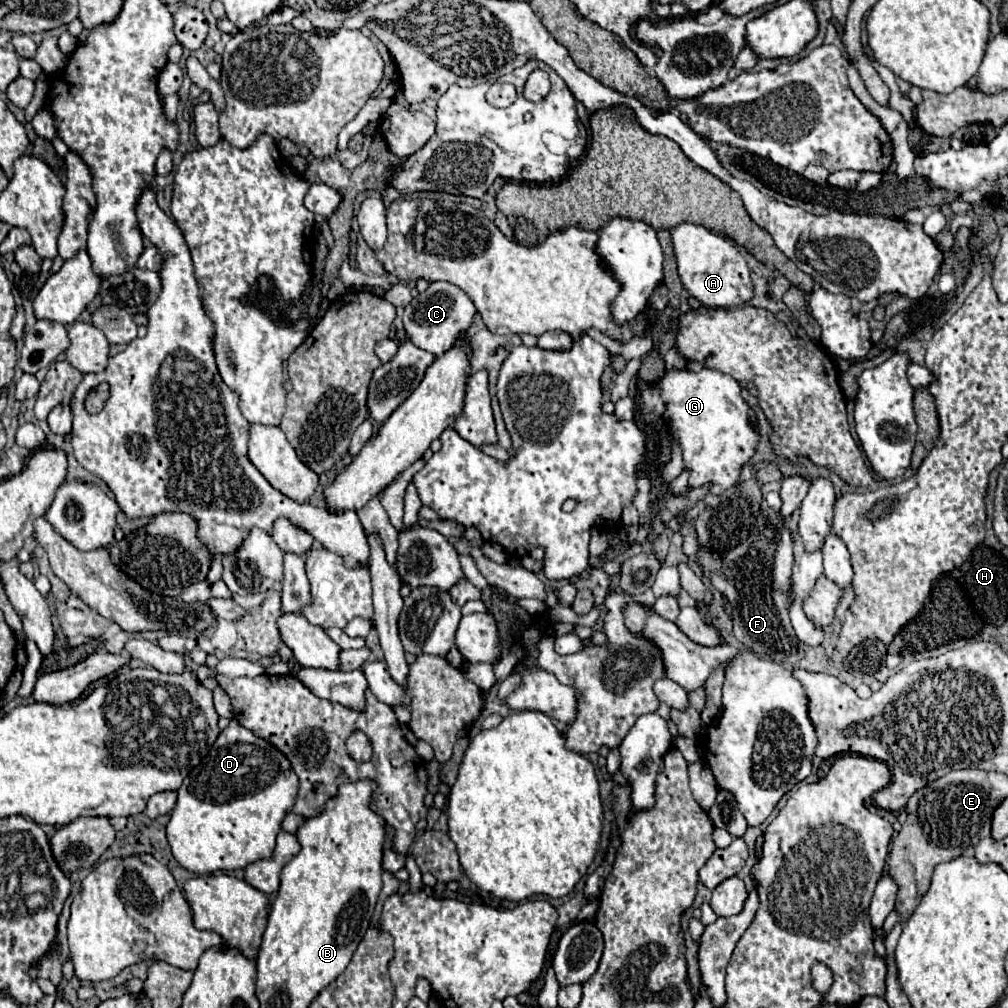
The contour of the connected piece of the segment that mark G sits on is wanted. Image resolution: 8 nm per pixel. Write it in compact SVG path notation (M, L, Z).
M702 368L700 372L672 370L654 386L640 392L640 420L654 426L660 418L668 424L668 432L680 440L684 466L692 470L690 488L712 484L712 492L720 494L736 484L740 468L752 458L758 434L754 430L754 412L742 398L740 384L724 372Z

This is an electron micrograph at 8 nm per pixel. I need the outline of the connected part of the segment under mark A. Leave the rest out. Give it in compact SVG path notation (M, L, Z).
M686 222L672 230L672 242L674 242L678 276L682 280L682 286L700 304L710 308L712 306L732 308L732 306L744 306L754 296L746 260L728 238L716 232L710 232L704 226Z

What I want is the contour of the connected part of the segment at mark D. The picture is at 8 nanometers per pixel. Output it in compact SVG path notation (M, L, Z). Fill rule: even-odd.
M232 718L228 728L222 730L218 740L212 744L208 756L186 776L184 784L178 790L178 802L166 826L174 858L186 870L196 874L238 870L256 860L270 858L276 846L276 834L280 832L286 812L294 806L296 794L298 776L290 768L290 760L286 760L286 756L282 756L282 752L278 752L278 748L274 748L270 742L264 742L260 736Z

